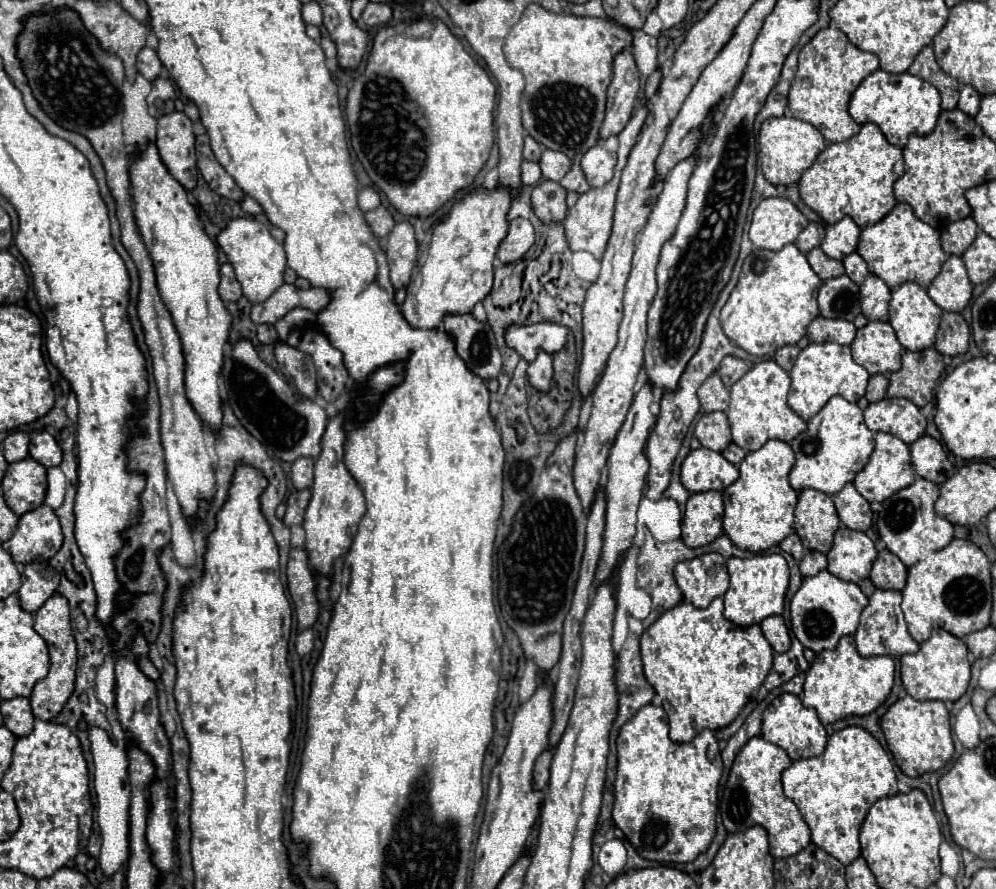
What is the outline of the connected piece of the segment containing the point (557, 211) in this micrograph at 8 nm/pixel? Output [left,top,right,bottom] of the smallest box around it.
[532,180,566,222]

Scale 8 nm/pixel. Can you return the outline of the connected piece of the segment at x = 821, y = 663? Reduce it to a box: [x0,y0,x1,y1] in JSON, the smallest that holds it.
[802,636,894,724]

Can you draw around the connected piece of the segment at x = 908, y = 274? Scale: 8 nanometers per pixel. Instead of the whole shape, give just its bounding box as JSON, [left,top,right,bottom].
[856,204,946,288]

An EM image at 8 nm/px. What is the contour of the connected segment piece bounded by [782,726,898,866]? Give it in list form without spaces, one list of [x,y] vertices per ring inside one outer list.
[[[846,726],[838,732],[834,732],[828,738],[826,750],[820,756],[792,762],[792,766],[782,772],[782,784],[784,784],[784,794],[800,808],[800,814],[804,816],[806,824],[810,826],[812,842],[818,848],[822,848],[824,852],[828,852],[830,856],[834,856],[836,860],[840,860],[844,866],[848,866],[852,860],[856,860],[860,856],[858,832],[860,832],[860,826],[862,826],[870,806],[876,800],[898,792],[896,774],[894,774],[890,756],[880,746],[880,742],[860,726]]]

